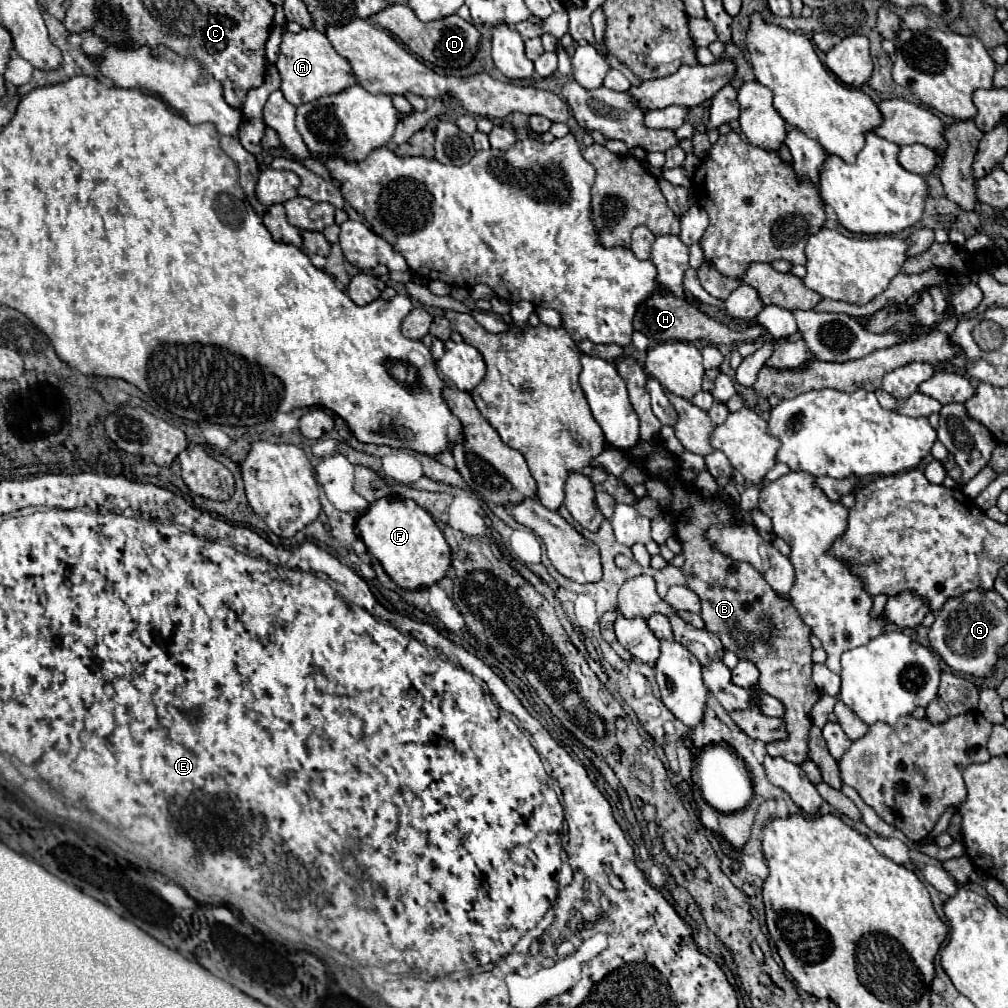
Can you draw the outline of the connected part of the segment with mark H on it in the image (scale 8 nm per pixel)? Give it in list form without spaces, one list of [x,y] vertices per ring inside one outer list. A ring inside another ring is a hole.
[[[655,295],[655,297],[647,299],[643,305],[639,305],[633,327],[637,331],[641,331],[643,335],[647,335],[649,339],[653,339],[655,343],[663,343],[663,341],[705,341],[711,345],[741,345],[741,343],[753,343],[759,337],[763,337],[765,341],[771,339],[763,325],[753,325],[745,331],[735,331],[735,329],[729,329],[727,325],[723,325],[715,319],[709,319],[699,309],[687,309],[687,305],[683,305],[681,299],[671,297],[671,295]]]

